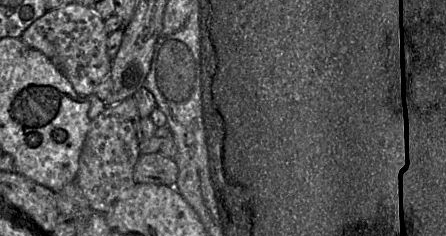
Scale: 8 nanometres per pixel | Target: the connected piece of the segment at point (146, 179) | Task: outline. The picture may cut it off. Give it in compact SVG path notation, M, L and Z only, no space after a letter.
M160 152L140 154L133 172L134 183L152 183L174 186L178 167L174 159Z

